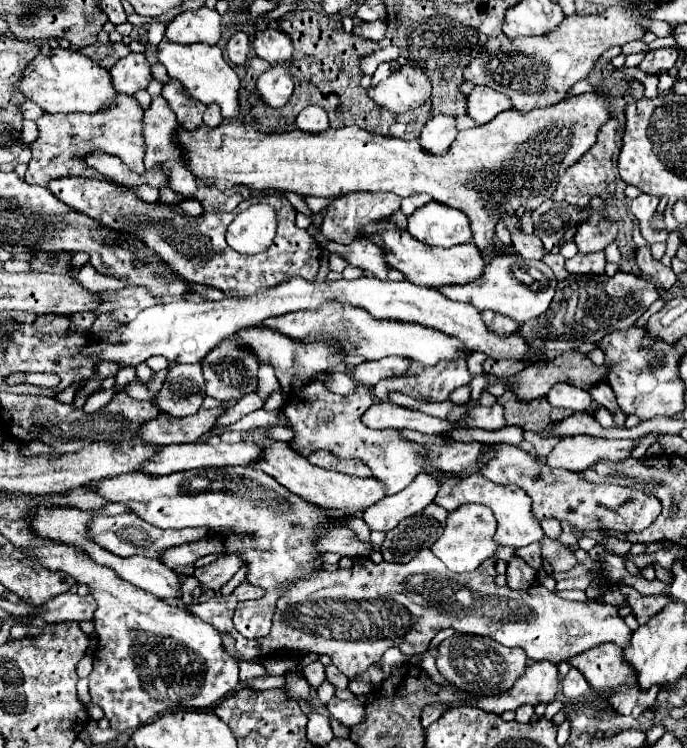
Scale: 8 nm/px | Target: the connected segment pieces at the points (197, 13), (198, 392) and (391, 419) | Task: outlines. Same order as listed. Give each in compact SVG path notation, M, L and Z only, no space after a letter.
M207 6L197 10L185 10L183 14L175 16L165 32L165 40L177 44L205 42L215 46L219 38L221 38L221 16L217 10Z
M173 364L163 388L153 396L155 406L171 416L191 416L205 398L201 364Z
M373 404L363 414L363 422L371 428L393 428L393 430L409 428L423 434L443 434L449 430L459 430L459 422L433 418L429 414L407 410L395 404Z

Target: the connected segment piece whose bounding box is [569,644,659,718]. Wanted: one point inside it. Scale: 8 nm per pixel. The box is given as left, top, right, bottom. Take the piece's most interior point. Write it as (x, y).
(604, 667)

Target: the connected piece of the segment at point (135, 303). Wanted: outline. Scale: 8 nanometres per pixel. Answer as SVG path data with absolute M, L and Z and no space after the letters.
M125 286L119 292L107 292L105 302L97 308L95 314L115 310L119 322L125 324L125 322L131 322L141 310L145 310L145 308L149 308L153 304L157 304L157 300L145 288Z

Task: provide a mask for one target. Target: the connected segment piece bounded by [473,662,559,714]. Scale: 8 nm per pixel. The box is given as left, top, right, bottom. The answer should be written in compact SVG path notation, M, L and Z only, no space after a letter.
M535 662L527 666L525 674L515 682L507 694L481 696L473 704L485 712L501 714L505 710L515 710L523 704L537 706L539 702L553 702L559 692L559 670L555 664Z

